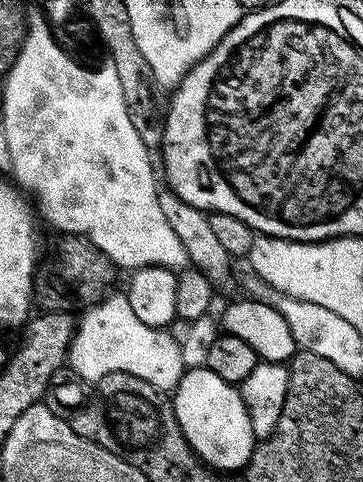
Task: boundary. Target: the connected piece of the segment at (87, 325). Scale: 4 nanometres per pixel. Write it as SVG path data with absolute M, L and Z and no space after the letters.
M108 294L95 307L88 307L82 312L71 339L69 367L80 380L97 381L109 373L129 373L149 381L159 391L174 392L184 373L183 358L179 348L180 340L174 339L170 330L145 325L133 313L126 294Z

